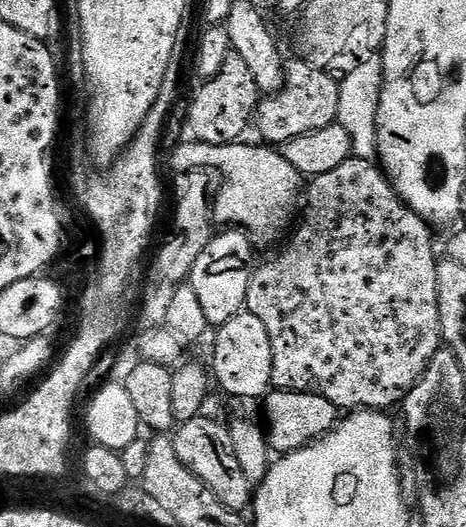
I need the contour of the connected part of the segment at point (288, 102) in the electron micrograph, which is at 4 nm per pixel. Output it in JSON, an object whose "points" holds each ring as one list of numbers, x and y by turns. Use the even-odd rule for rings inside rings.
{"points":[[297,59,291,61,291,65,289,62,285,66,286,81,282,89,263,96,258,102,256,129,258,125,258,133,263,137,259,138,274,147,281,147,308,131,320,131,320,127,328,127,338,120,340,91,335,74]]}

